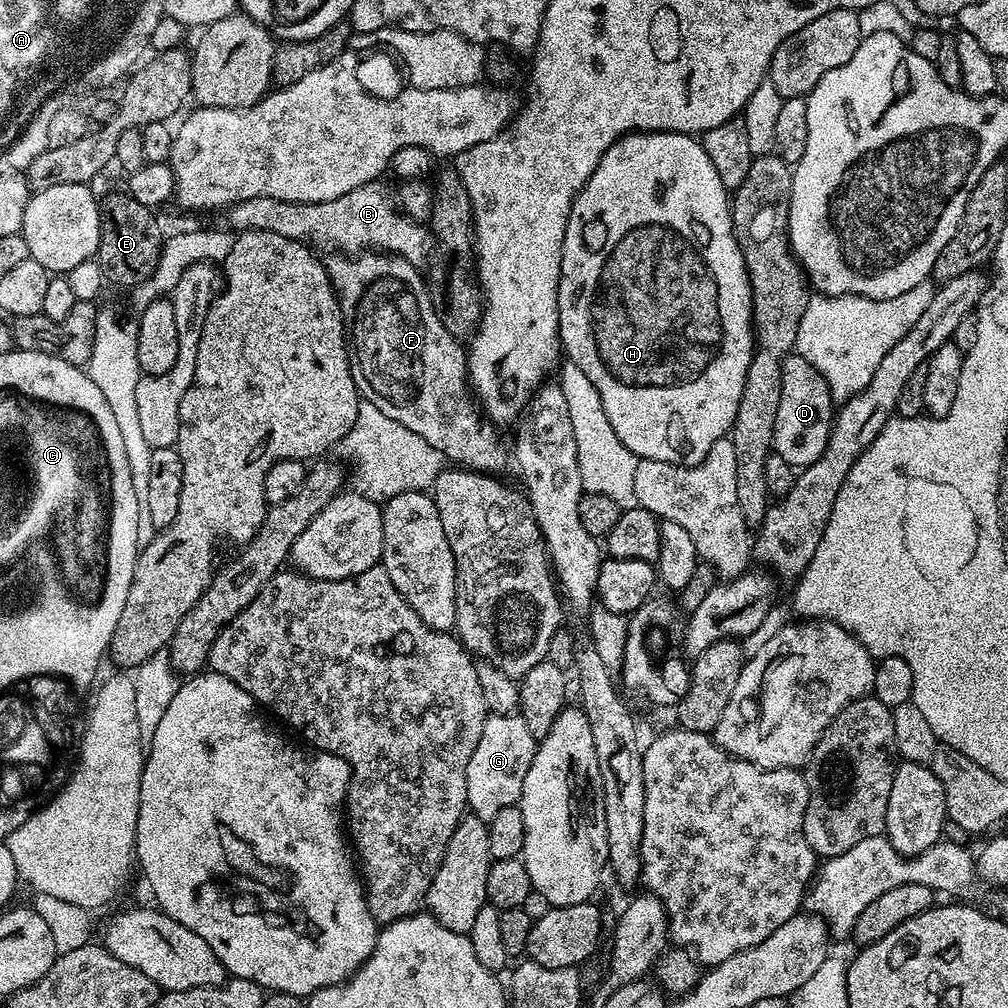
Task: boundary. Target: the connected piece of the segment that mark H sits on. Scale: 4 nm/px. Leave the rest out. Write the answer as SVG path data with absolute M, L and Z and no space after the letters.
M630 132L614 141L610 150L602 154L594 174L590 174L586 186L582 186L574 198L570 218L566 222L566 238L562 242L560 263L558 314L563 353L593 383L614 433L636 457L689 468L702 463L710 454L714 442L725 439L731 433L754 351L752 287L732 225L729 189L722 186L718 170L714 170L703 143L696 136L687 136L681 132Z

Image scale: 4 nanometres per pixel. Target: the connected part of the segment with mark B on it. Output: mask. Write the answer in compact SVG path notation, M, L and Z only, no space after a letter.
M380 182L363 184L350 190L350 194L342 194L342 198L317 204L295 204L278 198L246 198L227 209L228 220L237 233L266 230L301 242L332 240L336 250L347 250L352 254L375 250L401 256L417 266L423 265L428 247L434 244L429 229L401 210L382 185Z

